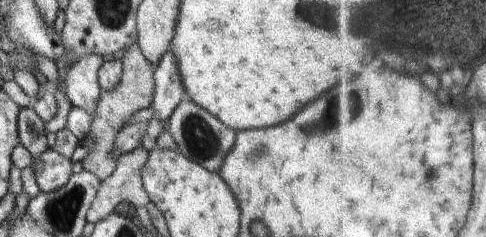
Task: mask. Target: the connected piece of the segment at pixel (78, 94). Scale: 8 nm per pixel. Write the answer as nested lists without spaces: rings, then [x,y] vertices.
[[[102,55],[84,57],[67,71],[65,92],[74,108],[84,109],[88,116],[95,115],[102,95],[98,84],[98,73],[104,64]]]

